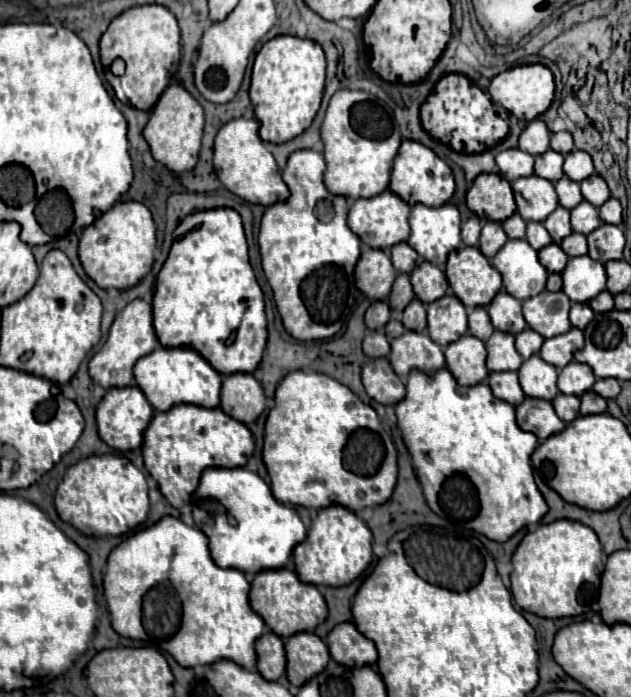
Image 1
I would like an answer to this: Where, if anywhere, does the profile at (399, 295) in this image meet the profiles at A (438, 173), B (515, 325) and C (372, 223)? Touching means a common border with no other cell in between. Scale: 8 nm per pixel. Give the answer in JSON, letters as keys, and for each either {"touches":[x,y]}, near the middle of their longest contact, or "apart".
{"A":"apart","B":"apart","C":"apart"}

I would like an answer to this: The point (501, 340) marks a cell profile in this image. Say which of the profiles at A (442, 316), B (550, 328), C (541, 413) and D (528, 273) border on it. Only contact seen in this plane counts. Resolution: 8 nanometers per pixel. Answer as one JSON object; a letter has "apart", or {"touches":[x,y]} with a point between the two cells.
{"A":"apart","B":"apart","C":"apart","D":"apart"}

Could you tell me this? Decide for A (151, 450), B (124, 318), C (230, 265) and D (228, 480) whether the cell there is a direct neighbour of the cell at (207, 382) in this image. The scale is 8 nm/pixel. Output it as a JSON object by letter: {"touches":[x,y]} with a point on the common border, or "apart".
{"A":{"touches":[187,403]},"B":{"touches":[138,359]},"C":{"touches":[198,353]},"D":"apart"}

